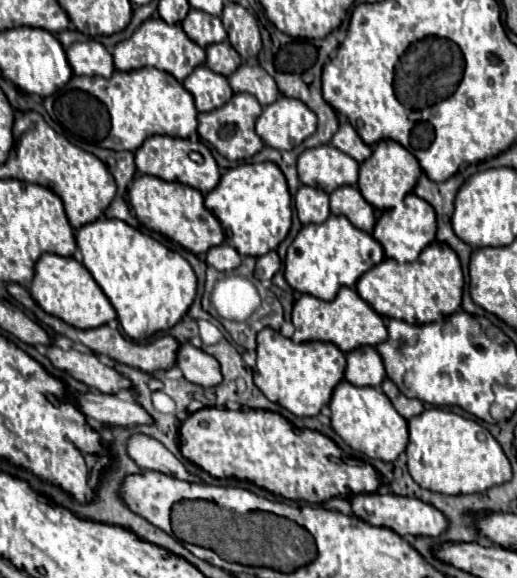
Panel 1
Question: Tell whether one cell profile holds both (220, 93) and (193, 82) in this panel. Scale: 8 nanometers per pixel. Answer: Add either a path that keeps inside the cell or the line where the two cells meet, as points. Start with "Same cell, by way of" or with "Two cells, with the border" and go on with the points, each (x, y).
Same cell, by way of (220, 92)

